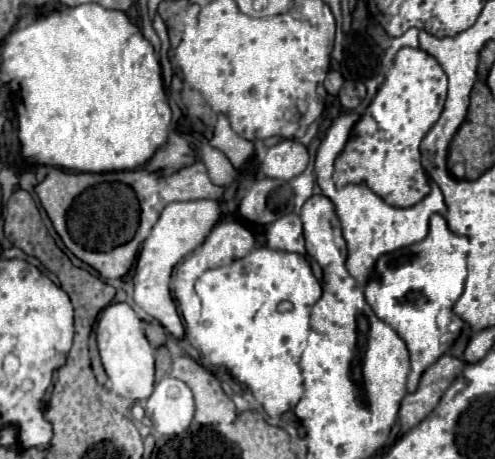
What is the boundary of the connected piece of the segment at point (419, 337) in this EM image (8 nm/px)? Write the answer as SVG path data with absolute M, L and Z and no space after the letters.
M433 220L433 226L417 244L381 256L377 262L379 282L367 286L365 298L373 312L385 320L407 344L411 354L411 372L407 380L407 392L415 392L421 374L445 352L441 350L441 328L437 326L437 316L441 310L451 310L453 304L465 292L467 280L467 256L469 240L457 236L445 228L445 220Z

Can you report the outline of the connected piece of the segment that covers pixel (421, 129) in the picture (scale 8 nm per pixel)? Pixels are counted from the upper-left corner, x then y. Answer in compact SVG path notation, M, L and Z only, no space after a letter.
M421 44L417 48L401 48L393 58L391 72L387 74L385 82L379 86L363 118L355 124L351 140L347 142L345 150L339 154L335 162L335 176L333 176L335 184L345 186L349 182L351 184L365 182L365 186L369 186L375 194L381 194L387 204L399 208L409 208L415 206L419 200L423 200L429 194L429 182L425 170L421 168L419 144L425 132L429 132L429 128L439 120L441 108L445 104L445 96L447 96L447 76L443 68L437 64L437 60L429 56L425 50L421 50Z

